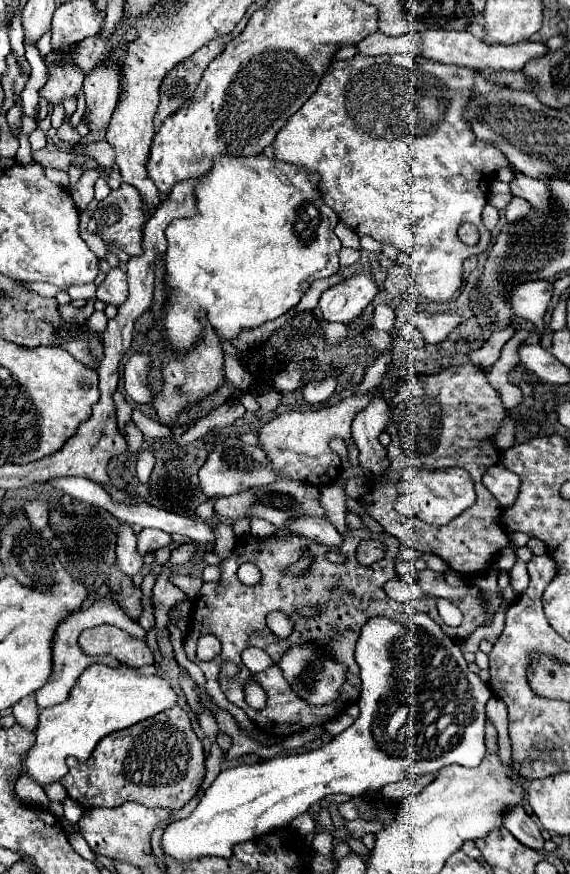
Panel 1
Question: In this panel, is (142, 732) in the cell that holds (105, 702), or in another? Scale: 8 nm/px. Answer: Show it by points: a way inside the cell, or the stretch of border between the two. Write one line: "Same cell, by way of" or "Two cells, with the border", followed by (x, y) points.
Two cells, with the border (88, 759), (93, 754), (97, 743), (103, 737), (121, 729), (128, 729), (131, 725), (136, 725), (145, 719), (155, 717), (155, 715), (177, 706)

